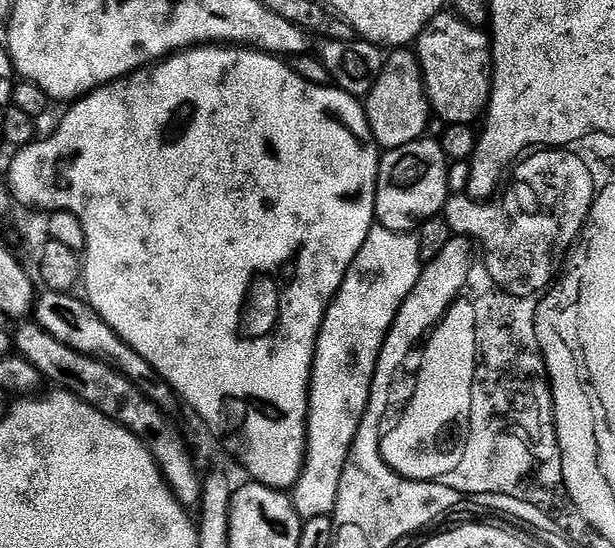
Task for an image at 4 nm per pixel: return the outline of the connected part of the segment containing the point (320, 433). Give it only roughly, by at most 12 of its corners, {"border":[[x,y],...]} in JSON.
{"border":[[372,226],[319,327],[289,492],[334,513],[379,352],[424,267]]}

